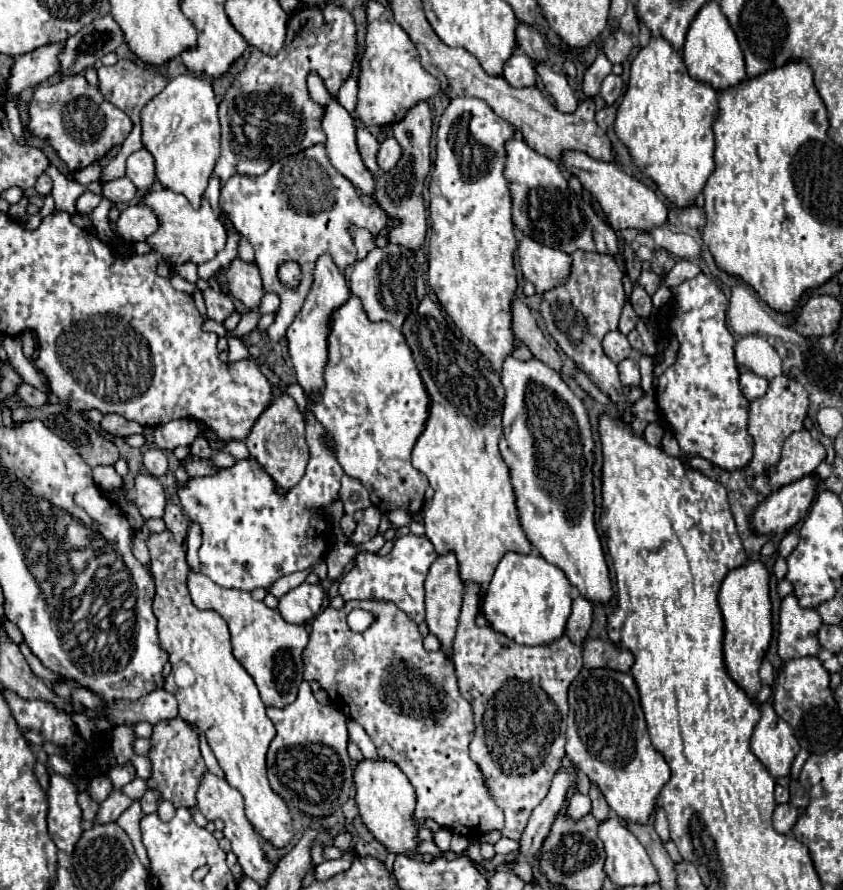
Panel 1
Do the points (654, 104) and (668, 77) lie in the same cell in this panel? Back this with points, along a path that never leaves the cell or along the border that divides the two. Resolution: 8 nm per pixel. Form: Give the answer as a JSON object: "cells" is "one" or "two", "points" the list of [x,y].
{"cells":"one","points":[[651,85]]}

